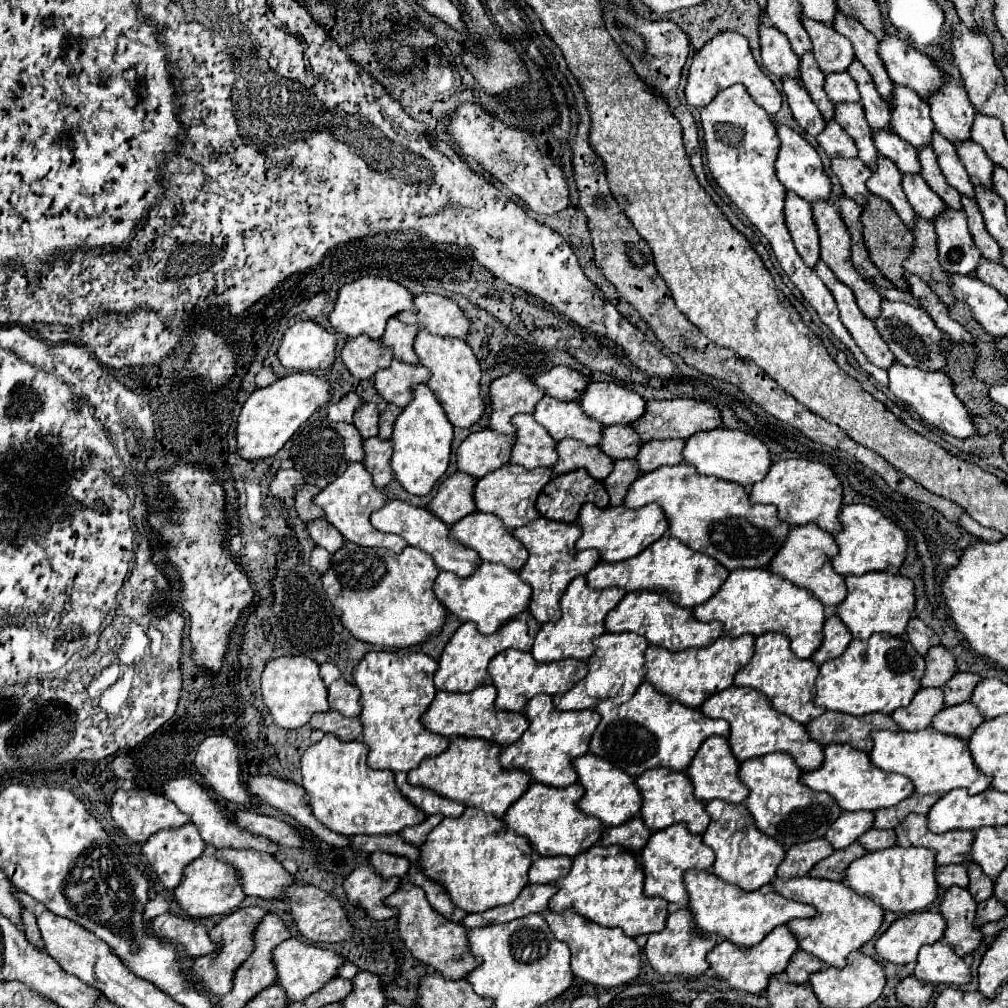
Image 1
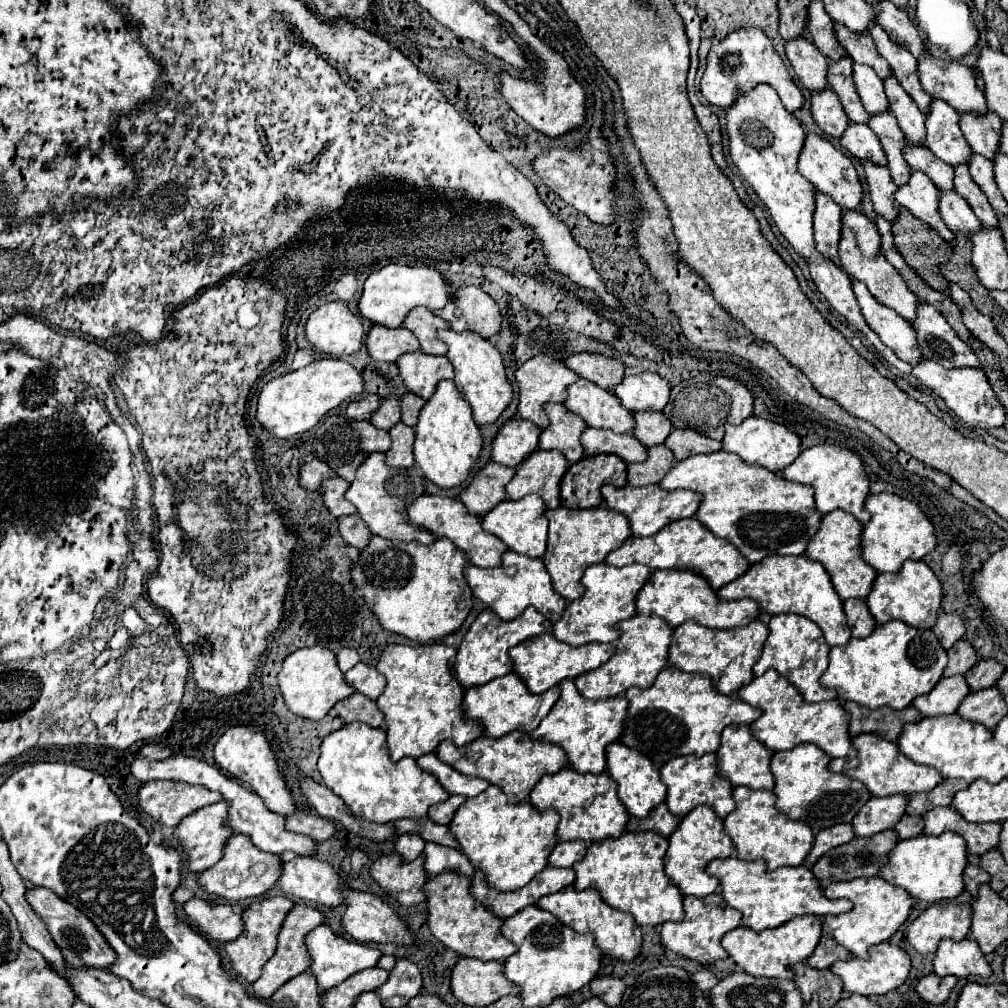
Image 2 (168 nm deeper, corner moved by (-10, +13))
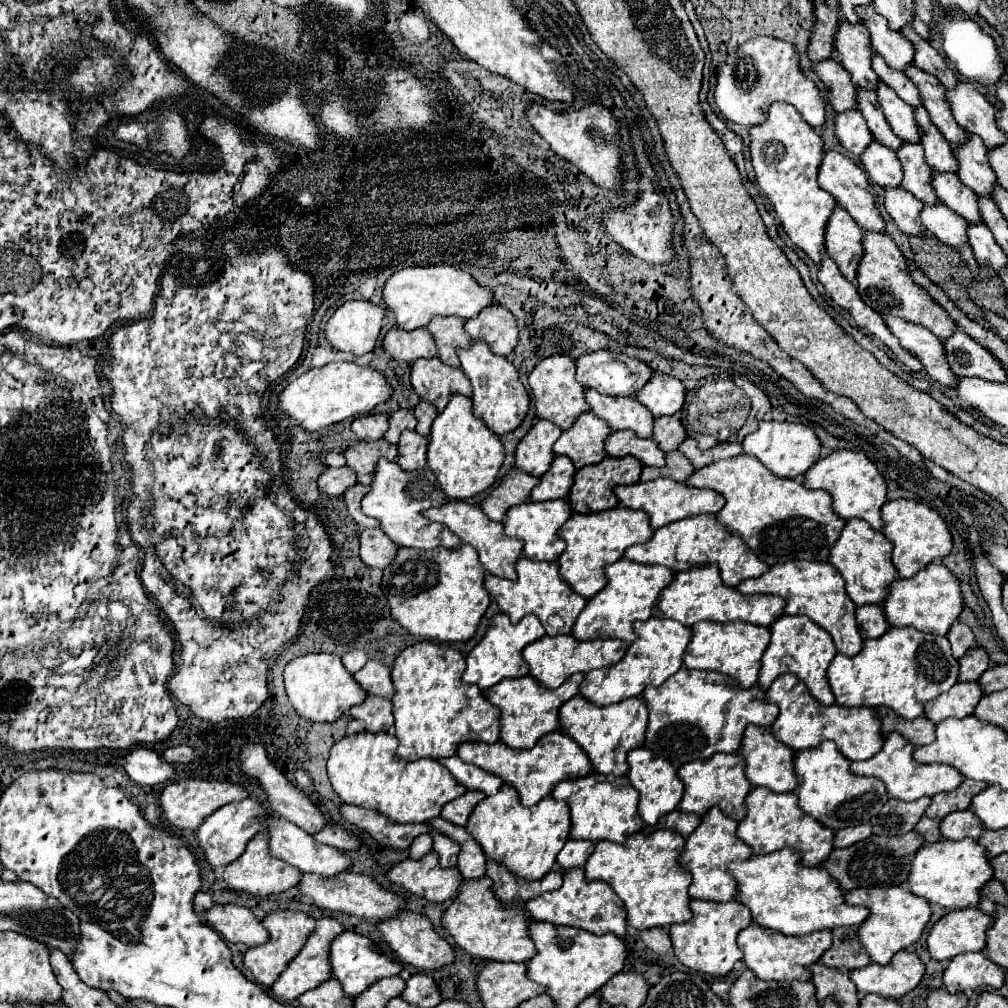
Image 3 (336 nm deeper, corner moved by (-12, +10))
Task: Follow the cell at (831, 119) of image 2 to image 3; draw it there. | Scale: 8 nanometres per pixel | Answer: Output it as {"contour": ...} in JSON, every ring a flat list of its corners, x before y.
{"contour":[[858,110,838,112,834,116,834,134,840,144,856,156,872,142,872,132,868,130,866,120,860,116]]}

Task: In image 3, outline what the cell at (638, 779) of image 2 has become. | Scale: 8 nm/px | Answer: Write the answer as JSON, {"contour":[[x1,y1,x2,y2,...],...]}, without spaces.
{"contour":[[634,748,628,752,628,758,626,758,630,770,628,770,628,780,630,784,638,790,640,794,640,802,638,802,638,814,642,816,642,820,650,826,654,826,664,814,672,812,680,798,682,798,682,782,680,778,676,776,676,768,662,756,654,756,650,750,646,748]]}

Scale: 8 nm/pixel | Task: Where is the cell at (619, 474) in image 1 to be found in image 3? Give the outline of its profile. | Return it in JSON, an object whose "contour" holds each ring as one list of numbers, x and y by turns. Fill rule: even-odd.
{"contour":[[678,450,666,454,666,466,662,468,644,468,640,474,640,480,654,480,654,478,672,478,678,482,684,482,684,478,694,472,694,466,688,458,684,458],[652,474,652,476,650,476]]}

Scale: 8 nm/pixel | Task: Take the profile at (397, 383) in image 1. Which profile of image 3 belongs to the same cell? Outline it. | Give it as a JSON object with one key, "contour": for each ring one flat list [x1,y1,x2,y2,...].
{"contour":[[420,358,412,364,410,382,422,400,434,404,440,412,446,408,452,394,472,394,468,376,460,368,446,366,438,358]]}

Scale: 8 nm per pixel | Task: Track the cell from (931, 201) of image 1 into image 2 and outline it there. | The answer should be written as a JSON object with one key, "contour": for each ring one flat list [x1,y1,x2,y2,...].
{"contour":[[942,193,940,197,940,215,944,223,954,231,954,233,978,233,982,229,982,223,970,209,970,205,956,193]]}

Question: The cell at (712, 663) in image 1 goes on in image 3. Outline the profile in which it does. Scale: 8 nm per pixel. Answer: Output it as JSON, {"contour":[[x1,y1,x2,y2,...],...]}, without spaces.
{"contour":[[696,622,690,626,692,640,684,654,684,666,696,670,716,670,738,680,740,688,750,688,756,684,760,658,770,642,770,630,766,626,752,626,748,622]]}

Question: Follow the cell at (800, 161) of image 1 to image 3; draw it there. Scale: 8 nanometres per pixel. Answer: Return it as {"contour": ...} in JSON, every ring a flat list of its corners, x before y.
{"contour":[[834,150,824,152,820,168,818,168,818,184,822,190,830,192,842,208,846,208,846,212,856,220,856,224,862,230,884,232,884,220,880,216,880,208,874,198,874,192,870,190,870,182,866,178,864,170,860,166,856,166,850,158,842,156,840,152,834,152]]}

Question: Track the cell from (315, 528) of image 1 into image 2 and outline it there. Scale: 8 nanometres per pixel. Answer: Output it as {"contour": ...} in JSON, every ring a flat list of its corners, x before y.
{"contour":[[348,515,348,517,340,517,340,535,344,537,344,541,356,549,366,549,370,543,370,529,368,525,358,517,358,515]]}

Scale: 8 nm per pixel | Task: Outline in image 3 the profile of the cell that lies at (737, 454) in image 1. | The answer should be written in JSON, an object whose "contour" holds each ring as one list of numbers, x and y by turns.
{"contour":[[762,420,758,430,744,438,742,452,756,456,772,474,780,478,800,478,820,458,820,442,816,434,804,424]]}

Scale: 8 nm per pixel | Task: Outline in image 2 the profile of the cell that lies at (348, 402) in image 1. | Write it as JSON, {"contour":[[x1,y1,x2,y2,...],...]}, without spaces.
{"contour":[[366,395,358,401,352,401,346,409,346,415,350,419,356,419,356,421,370,421,372,413,376,413,378,407,380,407,380,397,378,395]]}

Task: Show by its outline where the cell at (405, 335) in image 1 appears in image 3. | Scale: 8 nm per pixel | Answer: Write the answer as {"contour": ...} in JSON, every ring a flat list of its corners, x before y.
{"contour":[[432,318,426,326,426,330,432,334,434,342,436,342,436,350,438,350,438,358,448,364,458,368,460,360,456,356,456,348,468,348,470,346,470,338,462,328,464,320,462,318]]}

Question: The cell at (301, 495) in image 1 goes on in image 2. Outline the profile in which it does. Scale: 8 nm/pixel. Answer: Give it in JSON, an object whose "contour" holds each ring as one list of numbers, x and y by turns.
{"contour":[[334,477,334,479,324,481,322,497,324,497,324,503,326,503,328,511,334,517,344,517,344,515,354,515,356,513,356,507,350,501,346,501,346,497,344,497,348,487,350,487,350,483,344,481,342,477]]}

